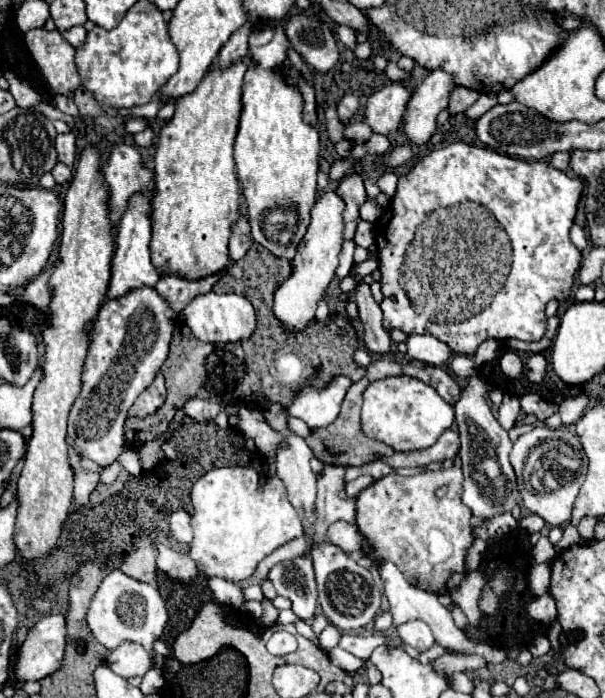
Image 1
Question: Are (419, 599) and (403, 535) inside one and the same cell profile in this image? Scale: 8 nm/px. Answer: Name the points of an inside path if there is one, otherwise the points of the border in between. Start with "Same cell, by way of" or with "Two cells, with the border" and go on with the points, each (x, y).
Two cells, with the border (376, 564), (382, 561), (393, 562), (413, 586), (418, 586), (438, 595)

